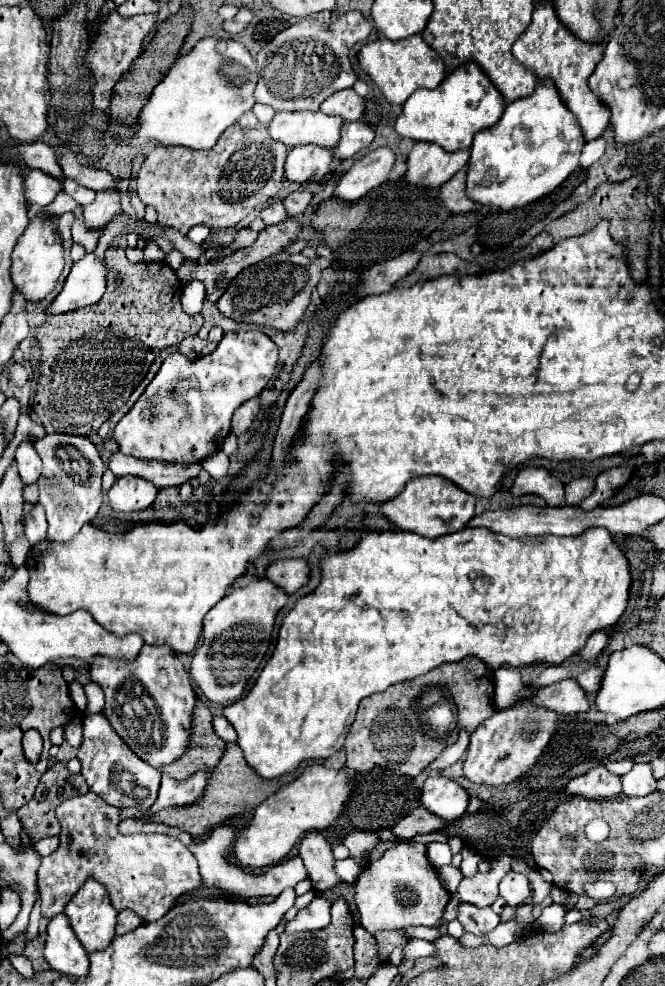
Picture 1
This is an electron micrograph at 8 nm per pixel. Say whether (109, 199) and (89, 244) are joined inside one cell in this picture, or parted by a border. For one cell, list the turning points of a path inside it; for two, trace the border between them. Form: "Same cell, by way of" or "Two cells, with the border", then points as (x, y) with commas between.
Two cells, with the border (83, 205), (84, 218), (89, 227), (96, 229), (97, 227), (102, 227), (103, 225), (106, 225)

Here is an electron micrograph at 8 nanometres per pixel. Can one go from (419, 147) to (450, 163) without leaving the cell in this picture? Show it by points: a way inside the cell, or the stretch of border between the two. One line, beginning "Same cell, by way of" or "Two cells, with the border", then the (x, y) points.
Same cell, by way of (422, 161), (434, 165), (449, 171)

